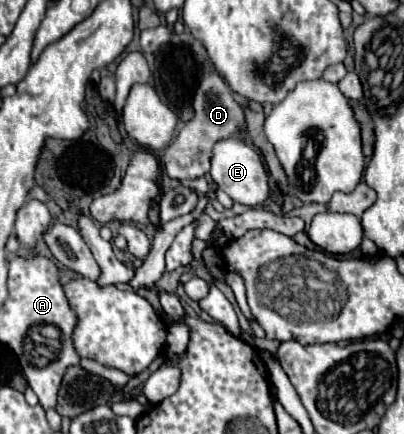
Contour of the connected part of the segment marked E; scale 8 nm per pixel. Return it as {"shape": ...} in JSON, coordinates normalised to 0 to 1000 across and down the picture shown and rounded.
{"shape":[[[557,318],[527,336],[517,401],[527,419],[537,424],[537,433],[547,433],[557,447],[567,447],[592,470],[636,475],[636,470],[651,470],[656,456],[666,452],[666,410],[651,387],[646,359],[616,327],[601,327],[592,318]]]}

